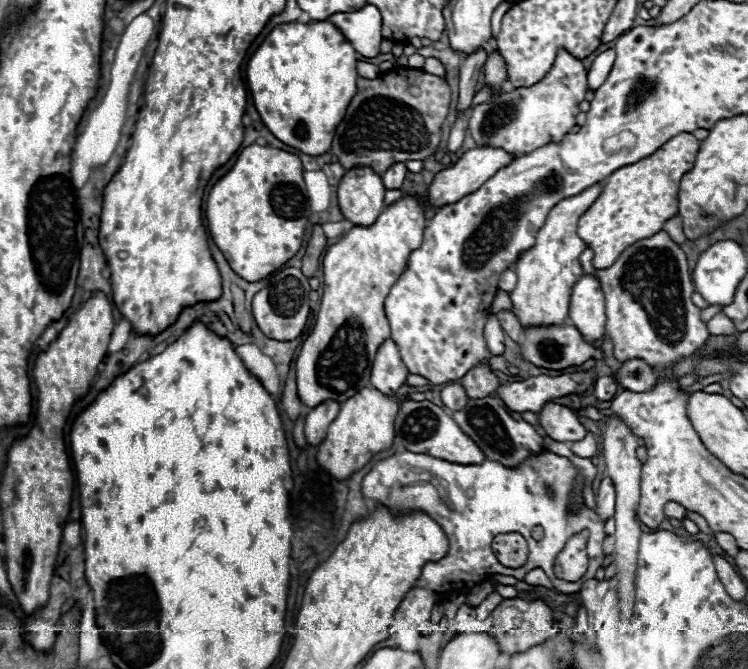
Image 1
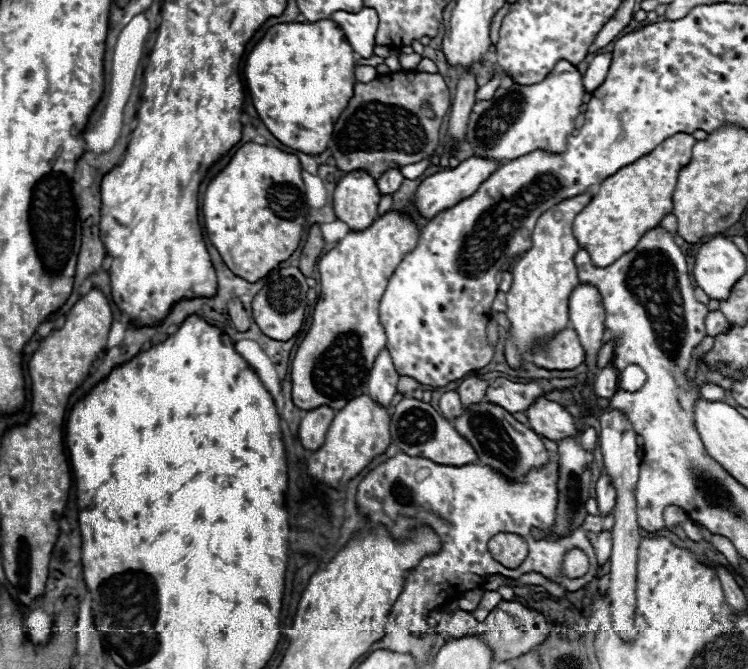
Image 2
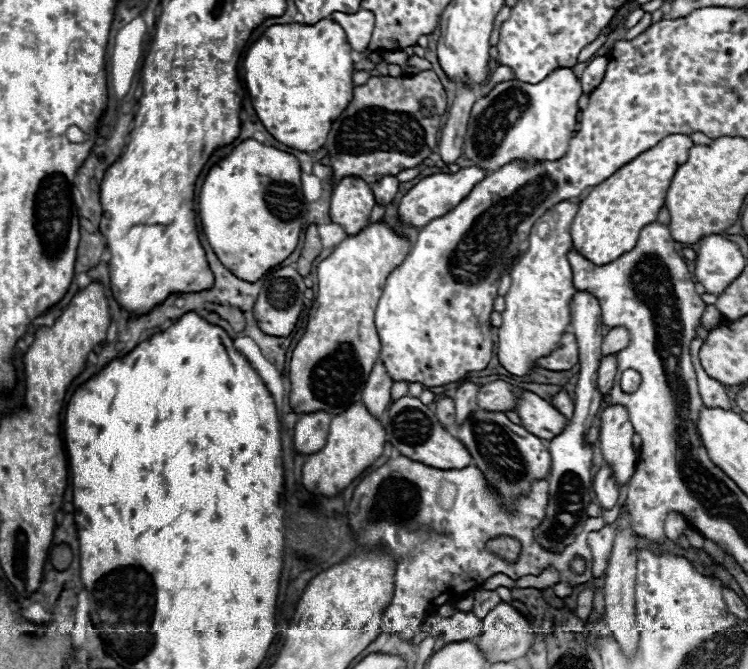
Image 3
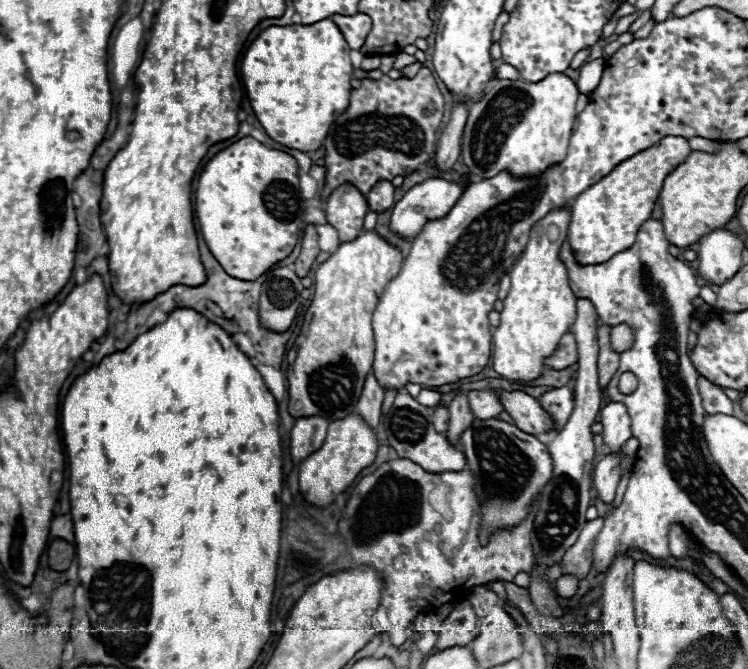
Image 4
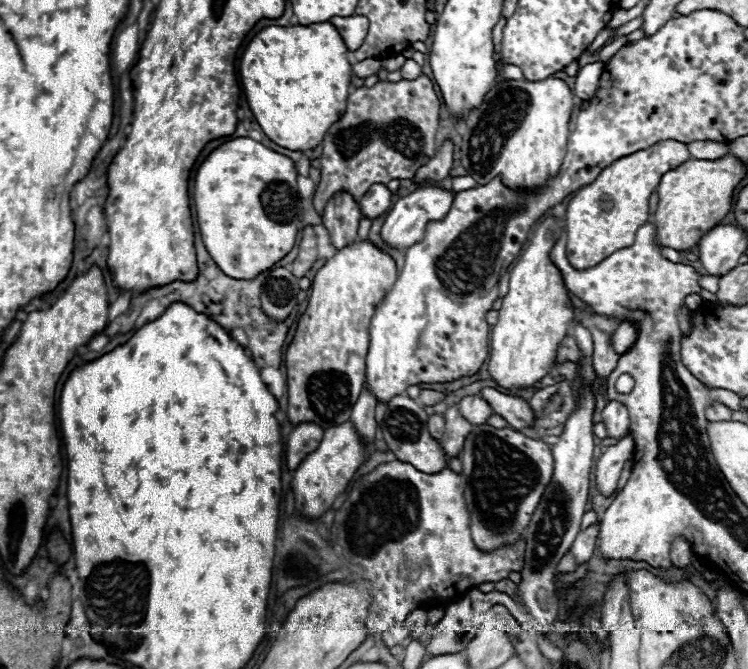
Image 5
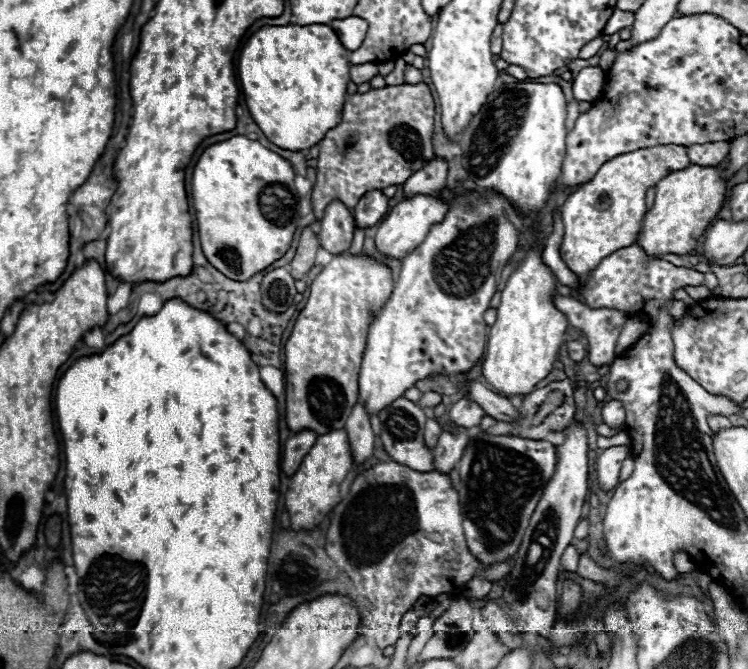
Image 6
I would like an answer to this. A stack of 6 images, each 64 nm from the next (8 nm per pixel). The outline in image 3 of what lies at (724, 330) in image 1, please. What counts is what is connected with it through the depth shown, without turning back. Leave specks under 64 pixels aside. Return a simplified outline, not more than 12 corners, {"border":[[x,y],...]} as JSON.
{"border":[[706,306],[700,320],[706,330],[722,322],[722,314],[714,306]]}

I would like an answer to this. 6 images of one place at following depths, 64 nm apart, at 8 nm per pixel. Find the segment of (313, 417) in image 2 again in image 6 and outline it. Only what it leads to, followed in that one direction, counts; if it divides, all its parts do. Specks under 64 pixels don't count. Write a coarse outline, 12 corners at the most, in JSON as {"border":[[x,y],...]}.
{"border":[[312,430],[292,434],[284,444],[282,472],[292,476],[316,442]]}

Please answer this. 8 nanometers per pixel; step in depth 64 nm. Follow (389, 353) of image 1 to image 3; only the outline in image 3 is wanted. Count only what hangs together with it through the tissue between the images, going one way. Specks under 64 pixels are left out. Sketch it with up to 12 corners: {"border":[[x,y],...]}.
{"border":[[374,364],[362,404],[378,418],[390,404],[392,380]]}

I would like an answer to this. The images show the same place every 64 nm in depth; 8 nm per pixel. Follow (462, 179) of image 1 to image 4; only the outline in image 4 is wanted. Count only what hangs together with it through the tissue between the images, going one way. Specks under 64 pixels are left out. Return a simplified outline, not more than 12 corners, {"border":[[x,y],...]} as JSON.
{"border":[[430,178],[394,204],[390,232],[414,240],[464,186]]}

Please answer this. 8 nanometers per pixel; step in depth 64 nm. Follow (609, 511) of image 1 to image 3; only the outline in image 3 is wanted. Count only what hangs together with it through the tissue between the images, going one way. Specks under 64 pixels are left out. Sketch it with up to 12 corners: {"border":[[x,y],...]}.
{"border":[[608,464],[594,476],[594,492],[602,508],[618,500],[618,484]]}

